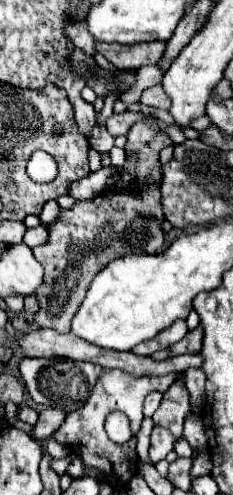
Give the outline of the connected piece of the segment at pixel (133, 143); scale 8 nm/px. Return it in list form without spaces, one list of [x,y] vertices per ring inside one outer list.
[[[147,117],[145,121],[137,121],[129,133],[127,133],[127,153],[131,155],[129,159],[137,165],[137,175],[133,179],[133,183],[123,189],[123,191],[105,191],[105,195],[97,195],[93,199],[87,201],[75,201],[73,207],[69,209],[61,209],[59,217],[55,219],[55,223],[49,225],[49,239],[47,243],[39,245],[33,249],[35,259],[43,265],[45,275],[43,275],[43,283],[37,289],[37,301],[39,301],[39,313],[35,315],[35,323],[39,327],[49,327],[55,329],[59,333],[69,333],[71,331],[71,319],[73,319],[73,309],[79,309],[85,293],[93,281],[93,277],[107,267],[113,259],[131,255],[131,253],[147,253],[147,255],[155,255],[161,245],[163,245],[163,211],[161,211],[161,193],[159,193],[159,185],[161,185],[161,163],[159,163],[159,151],[165,145],[173,145],[173,141],[169,139],[169,135],[159,129],[159,125],[155,123],[153,117]]]

